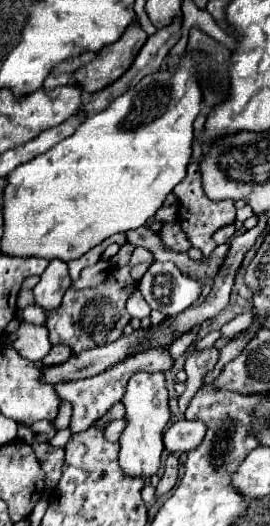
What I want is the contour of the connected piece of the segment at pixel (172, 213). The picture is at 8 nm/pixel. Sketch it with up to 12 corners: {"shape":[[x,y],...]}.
{"shape":[[161,207],[153,221],[177,221],[177,207]]}

